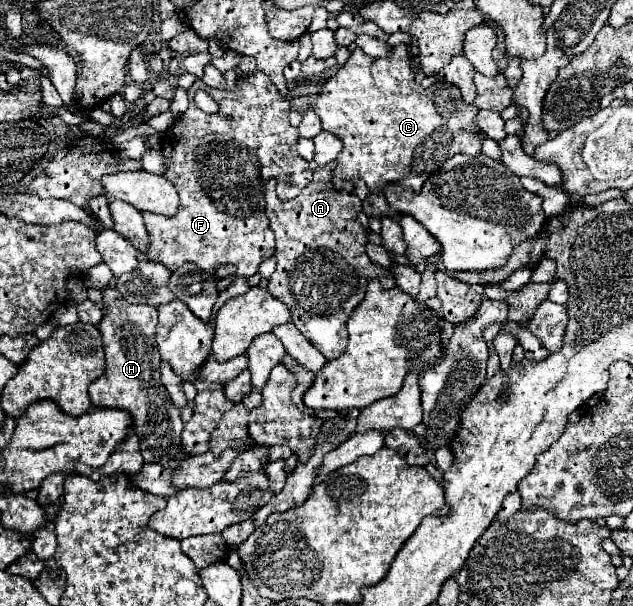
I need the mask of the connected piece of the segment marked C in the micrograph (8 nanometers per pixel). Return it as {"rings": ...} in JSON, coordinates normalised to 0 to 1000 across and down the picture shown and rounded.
{"rings":[[[641,73],[622,76],[619,86],[607,96],[578,92],[569,79],[562,79],[553,89],[550,102],[515,132],[509,152],[502,155],[496,182],[506,191],[512,215],[524,218],[543,234],[543,248],[531,261],[534,274],[524,290],[531,310],[540,310],[543,294],[569,294],[578,300],[581,314],[603,314],[613,300],[629,300],[660,317],[676,287],[682,287],[682,281],[692,281],[717,254],[758,254],[765,228],[761,215],[749,205],[755,178],[733,168],[727,149],[717,139],[689,135],[676,149],[667,149],[667,142],[654,135]]]}

